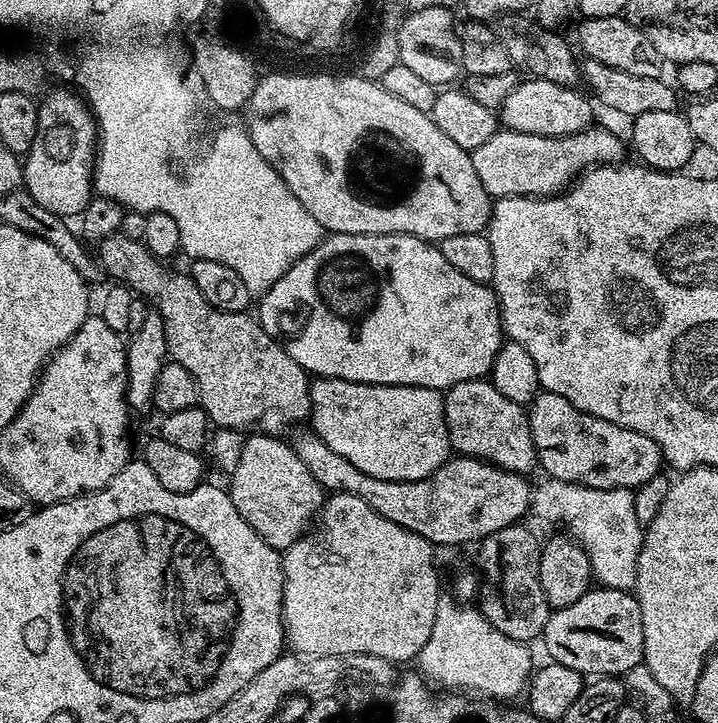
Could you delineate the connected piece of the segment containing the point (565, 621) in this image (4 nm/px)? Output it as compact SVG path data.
M593 587L574 606L557 608L549 615L542 633L547 659L570 666L588 678L620 678L644 659L642 610L632 592Z

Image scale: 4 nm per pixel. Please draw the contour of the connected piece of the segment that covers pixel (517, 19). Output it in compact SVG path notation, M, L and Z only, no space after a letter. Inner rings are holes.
M528 14L501 16L495 30L502 38L502 46L506 46L506 54L510 54L510 62L517 73L546 82L558 82L558 86L567 88L576 88L581 83L582 68L578 60L576 64L577 53L574 48L572 53L571 46L560 37L559 31L543 28Z

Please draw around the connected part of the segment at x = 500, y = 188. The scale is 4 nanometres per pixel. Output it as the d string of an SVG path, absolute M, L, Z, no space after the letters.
M589 126L573 136L539 136L498 130L482 146L471 149L474 171L488 195L555 196L581 174L601 164L618 164L625 159L626 144L608 128Z

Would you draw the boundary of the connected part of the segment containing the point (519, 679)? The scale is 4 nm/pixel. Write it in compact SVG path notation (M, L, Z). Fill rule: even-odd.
M444 594L439 600L429 641L419 652L417 661L421 668L419 671L429 681L456 686L458 690L468 688L483 697L506 702L514 700L527 689L534 670L529 648L529 645L507 638L500 630L495 630L477 607L468 607Z

